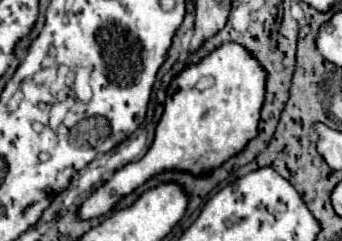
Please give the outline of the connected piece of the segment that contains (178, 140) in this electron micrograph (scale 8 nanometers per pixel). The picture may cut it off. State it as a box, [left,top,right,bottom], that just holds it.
[80,43,266,219]

